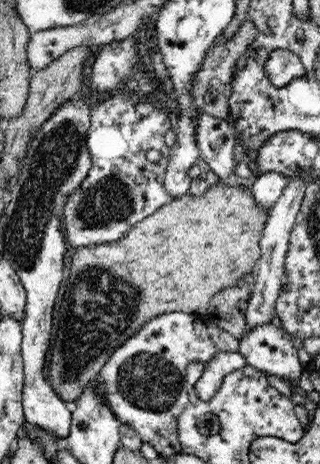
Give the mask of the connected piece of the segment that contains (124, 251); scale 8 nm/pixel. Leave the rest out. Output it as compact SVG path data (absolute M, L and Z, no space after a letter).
M217 183L209 187L208 192L204 192L202 196L187 194L172 199L170 203L161 206L154 214L132 226L124 238L116 240L116 242L84 246L76 249L74 254L70 256L70 260L68 260L68 266L70 266L70 271L68 272L70 274L68 276L70 278L70 286L64 292L64 300L60 304L60 312L56 314L56 320L54 320L52 350L48 350L48 358L46 358L45 376L48 379L48 383L52 385L52 389L58 394L60 400L72 406L80 398L86 385L92 382L98 372L100 372L100 369L104 366L104 363L112 352L121 347L131 335L138 332L143 324L146 324L149 320L163 314L168 314L168 312L186 312L207 317L211 298L217 292L224 290L224 288L230 288L230 286L236 286L244 278L244 274L255 270L257 260L260 258L260 238L262 238L262 230L264 230L269 212L264 211L256 203L253 193L250 192L251 190L243 188L241 183L238 185L240 186L221 186L221 184Z

